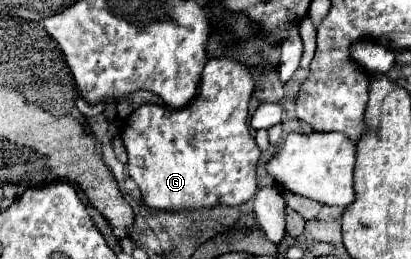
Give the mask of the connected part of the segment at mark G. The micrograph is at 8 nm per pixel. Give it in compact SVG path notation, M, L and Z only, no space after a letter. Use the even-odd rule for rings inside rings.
M213 58L203 68L197 96L183 108L175 110L159 104L143 104L121 126L121 140L127 148L127 172L139 184L141 198L155 210L189 210L215 204L237 206L251 200L257 192L255 166L259 160L259 146L247 126L247 104L255 90L251 72L229 58Z

